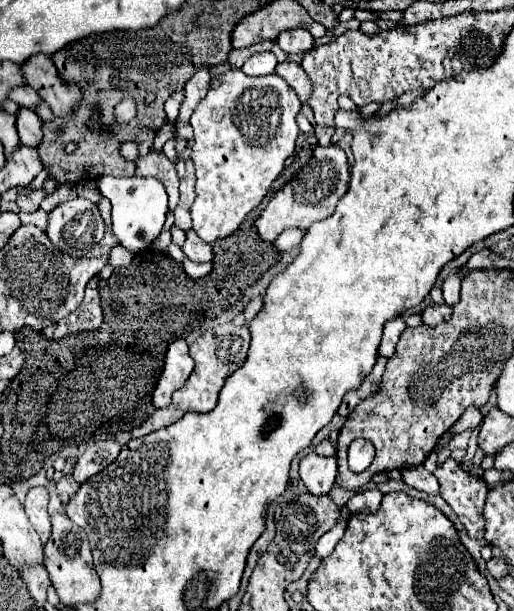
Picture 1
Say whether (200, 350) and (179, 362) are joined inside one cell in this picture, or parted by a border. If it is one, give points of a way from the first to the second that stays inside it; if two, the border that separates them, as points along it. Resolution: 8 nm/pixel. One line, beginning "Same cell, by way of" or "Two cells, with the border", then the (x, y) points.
Two cells, with the border (171, 404), (174, 392), (184, 387), (184, 384), (186, 384), (195, 368), (195, 362), (189, 353), (189, 346)

